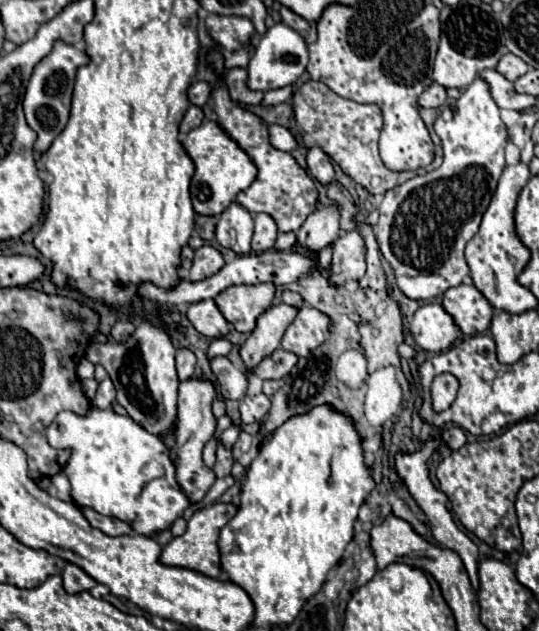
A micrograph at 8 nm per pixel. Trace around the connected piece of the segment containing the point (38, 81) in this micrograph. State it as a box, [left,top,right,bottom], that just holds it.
[23,41,89,153]

